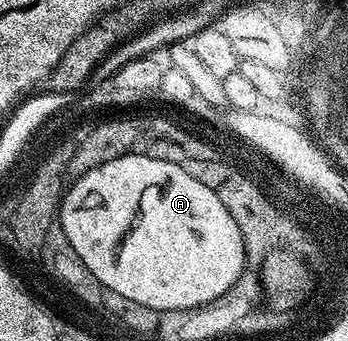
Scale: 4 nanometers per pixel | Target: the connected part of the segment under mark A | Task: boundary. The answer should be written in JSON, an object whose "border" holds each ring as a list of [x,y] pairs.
{"border":[[[123,155],[119,159],[111,159],[91,171],[87,171],[82,177],[76,178],[64,190],[64,194],[59,204],[59,224],[65,232],[65,238],[71,247],[75,249],[75,254],[79,255],[91,275],[98,280],[98,283],[108,292],[118,293],[124,299],[134,300],[135,303],[144,305],[154,310],[164,311],[166,309],[194,309],[200,305],[211,303],[219,299],[231,288],[239,278],[246,272],[247,260],[243,235],[235,219],[232,218],[227,207],[219,201],[217,190],[212,189],[204,183],[193,178],[184,165],[167,163],[163,159],[151,159],[147,155]]]}

